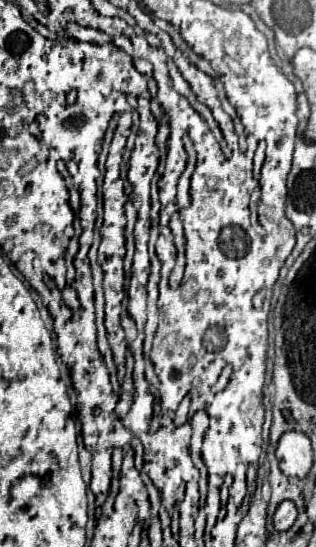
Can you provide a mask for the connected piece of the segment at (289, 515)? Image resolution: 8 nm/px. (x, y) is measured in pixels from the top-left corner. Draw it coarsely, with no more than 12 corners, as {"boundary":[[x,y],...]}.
{"boundary":[[281,501],[273,525],[287,531],[297,519],[293,501]]}

